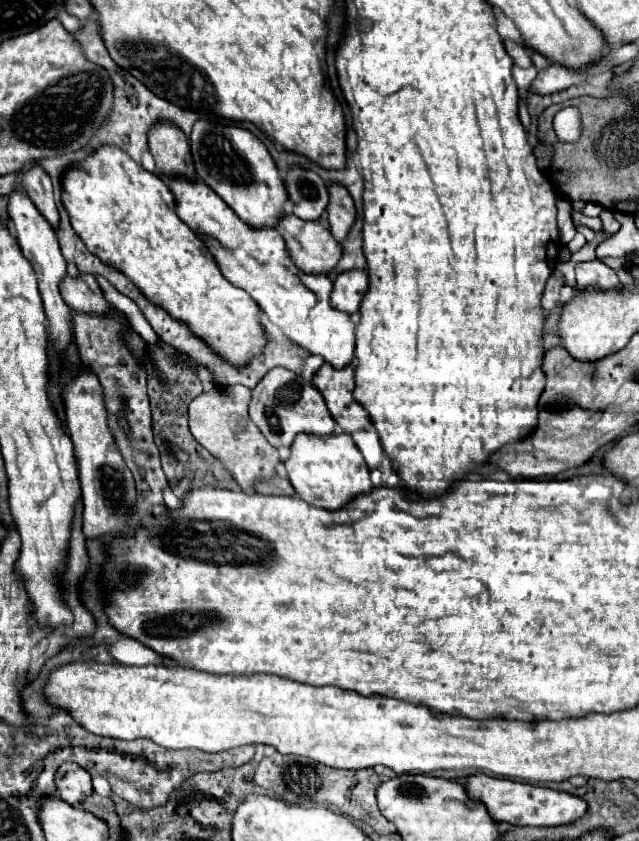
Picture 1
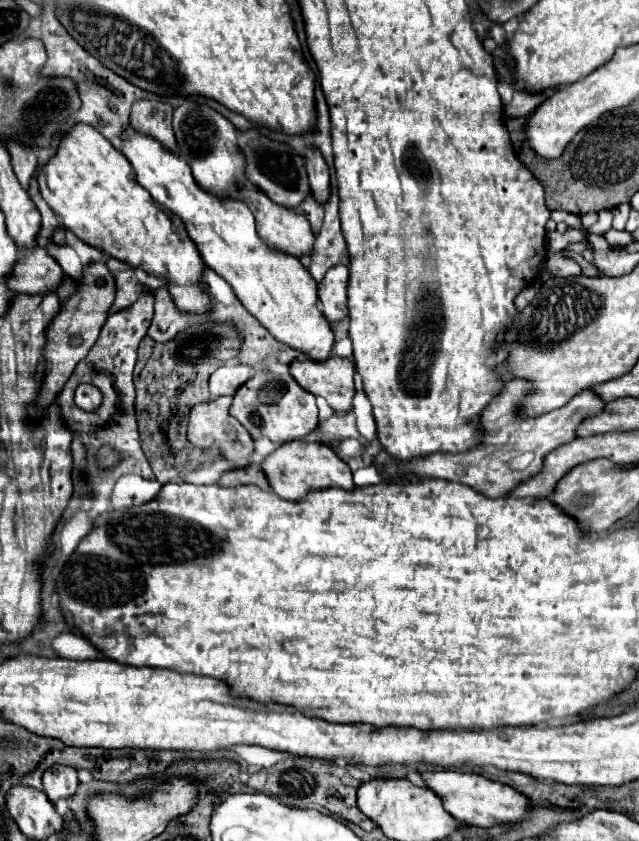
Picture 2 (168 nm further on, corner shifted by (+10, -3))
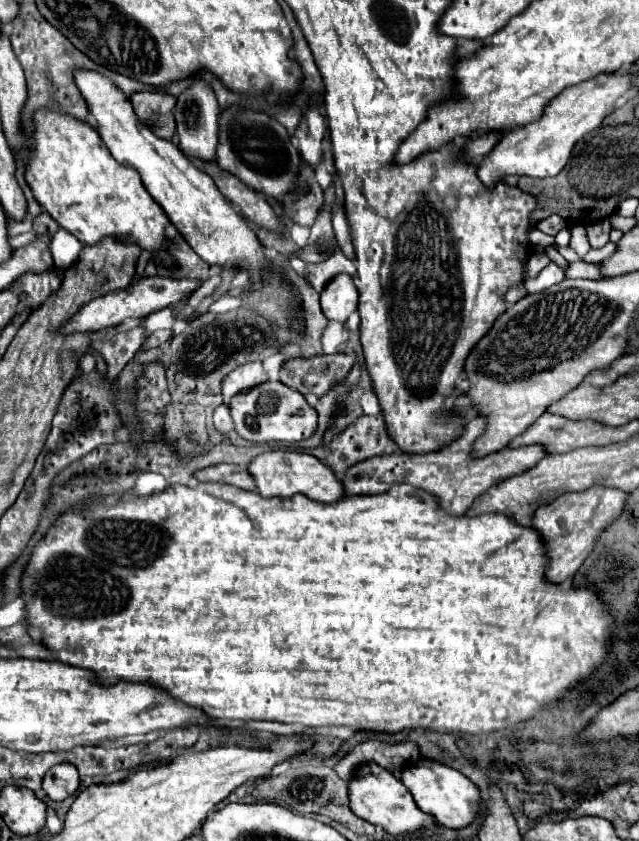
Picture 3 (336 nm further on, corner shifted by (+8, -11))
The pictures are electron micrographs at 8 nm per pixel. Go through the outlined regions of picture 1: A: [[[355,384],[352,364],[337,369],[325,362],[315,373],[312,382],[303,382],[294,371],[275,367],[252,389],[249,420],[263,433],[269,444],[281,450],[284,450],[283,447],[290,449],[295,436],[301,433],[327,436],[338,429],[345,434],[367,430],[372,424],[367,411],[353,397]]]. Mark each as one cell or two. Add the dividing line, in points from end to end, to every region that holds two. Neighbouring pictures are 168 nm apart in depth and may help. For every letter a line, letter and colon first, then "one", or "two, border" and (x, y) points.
A: two, border (312, 382), (322, 396), (326, 407), (336, 423), (337, 429)

